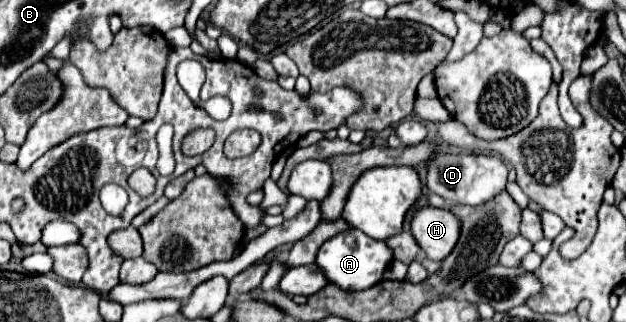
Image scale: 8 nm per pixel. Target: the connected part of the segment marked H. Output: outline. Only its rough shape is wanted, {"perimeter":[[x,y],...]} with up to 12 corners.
{"perimeter":[[425,205],[411,217],[417,245],[443,261],[461,223],[449,209]]}

